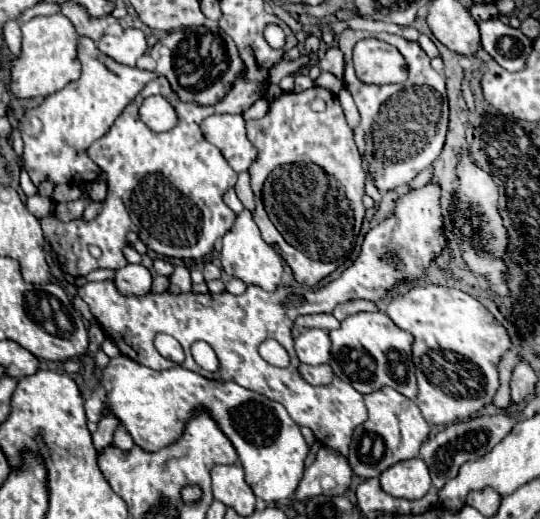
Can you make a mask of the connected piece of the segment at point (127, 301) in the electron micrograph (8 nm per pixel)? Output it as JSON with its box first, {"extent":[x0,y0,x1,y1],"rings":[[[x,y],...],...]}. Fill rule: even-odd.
{"extent":[77,184,445,458],"rings":[[[427,184],[419,190],[409,190],[399,196],[397,206],[391,216],[373,226],[361,246],[361,254],[351,268],[347,268],[337,280],[329,282],[321,290],[301,290],[295,286],[281,286],[275,292],[267,292],[255,284],[249,284],[241,296],[233,296],[229,292],[221,294],[195,294],[181,292],[173,294],[169,290],[155,294],[147,292],[143,296],[127,296],[121,294],[113,280],[105,282],[87,282],[77,288],[79,296],[89,304],[91,314],[97,318],[105,336],[111,338],[123,356],[149,366],[153,370],[173,368],[175,364],[163,358],[155,346],[155,334],[165,332],[179,340],[185,350],[185,362],[181,364],[187,370],[193,370],[205,378],[221,380],[221,382],[237,382],[239,386],[263,394],[279,404],[283,404],[289,416],[299,426],[307,426],[319,444],[329,446],[343,458],[347,458],[349,442],[353,430],[367,420],[367,408],[363,396],[341,378],[333,378],[331,386],[311,386],[307,384],[297,366],[297,354],[293,350],[291,326],[297,316],[303,314],[319,314],[333,312],[333,308],[341,302],[349,302],[355,298],[363,300],[381,300],[387,292],[393,290],[397,282],[411,284],[413,278],[425,276],[429,262],[443,250],[445,234],[443,234],[443,216],[439,208],[439,186]],[[197,340],[205,340],[221,362],[221,370],[211,374],[205,372],[191,356],[191,344]],[[265,340],[277,340],[289,352],[289,366],[275,368],[265,362],[257,348]]]}

